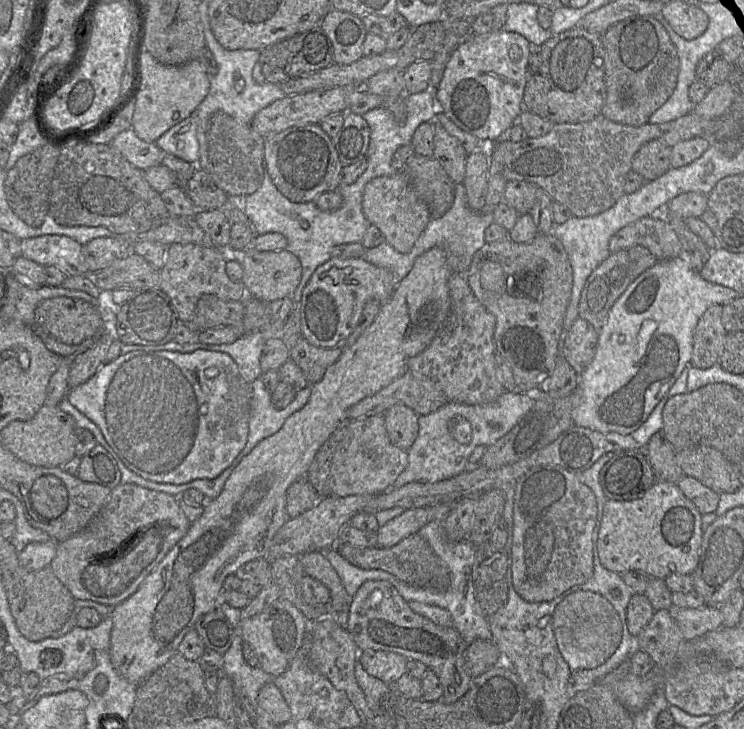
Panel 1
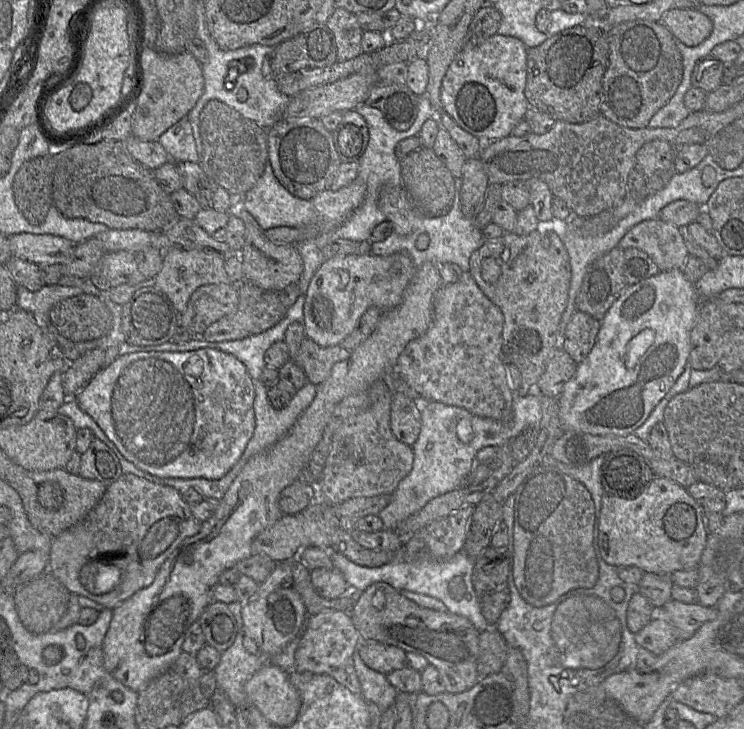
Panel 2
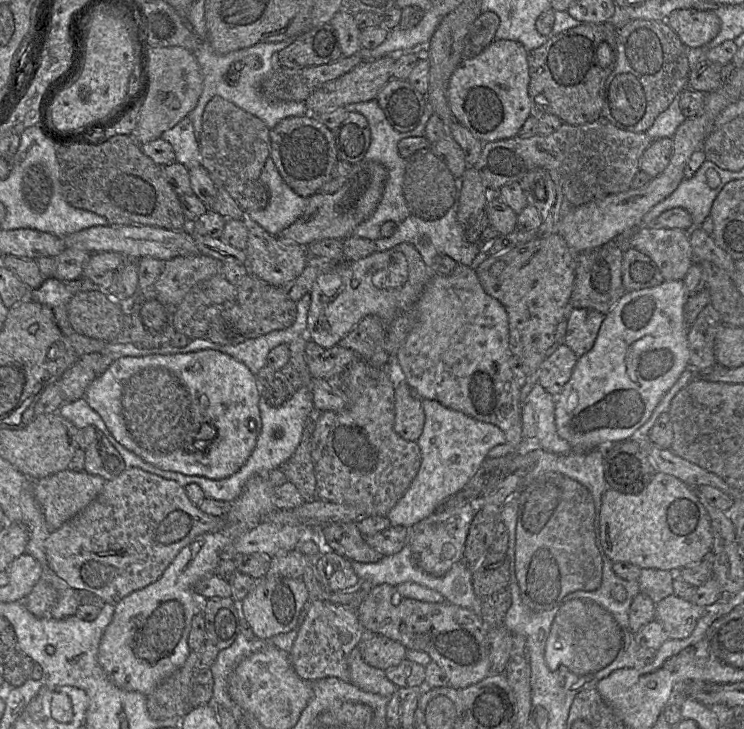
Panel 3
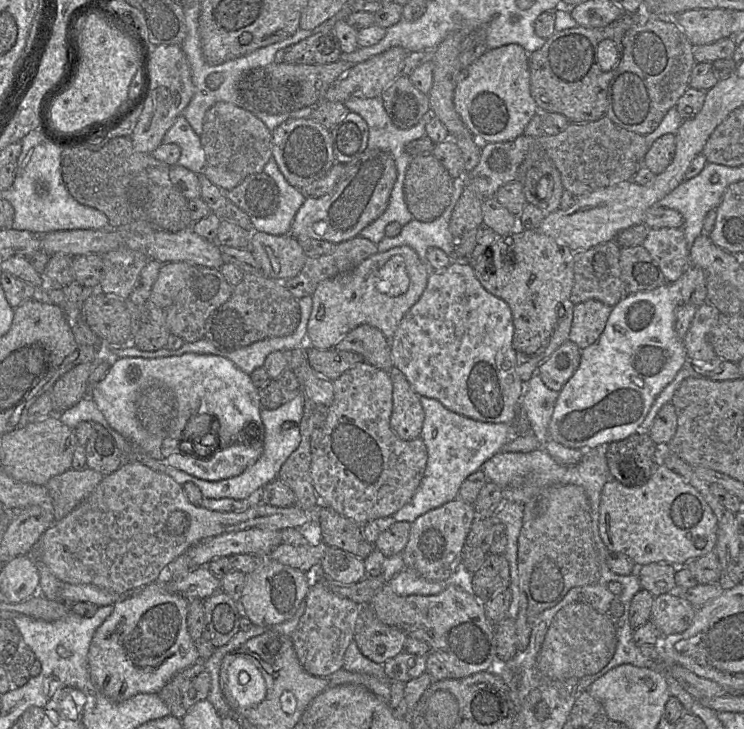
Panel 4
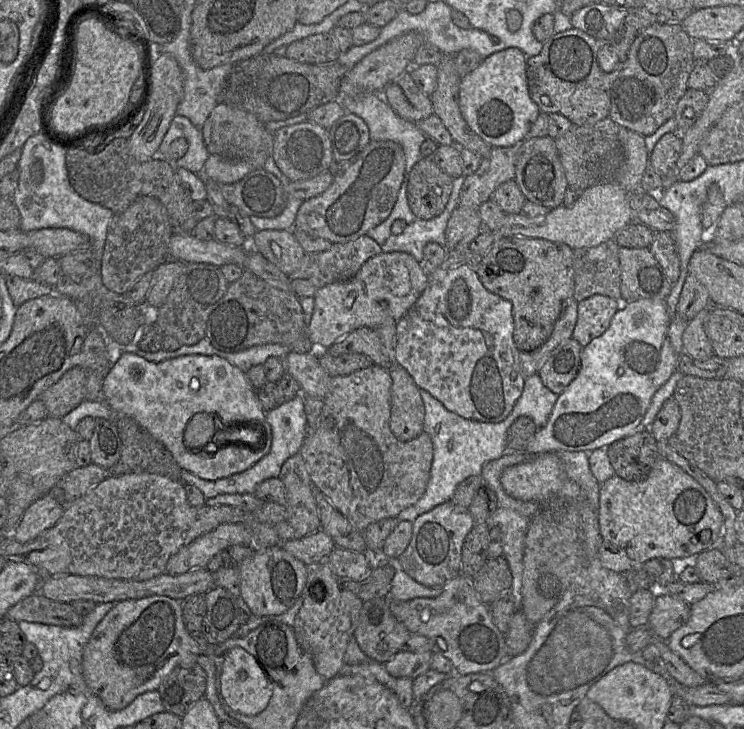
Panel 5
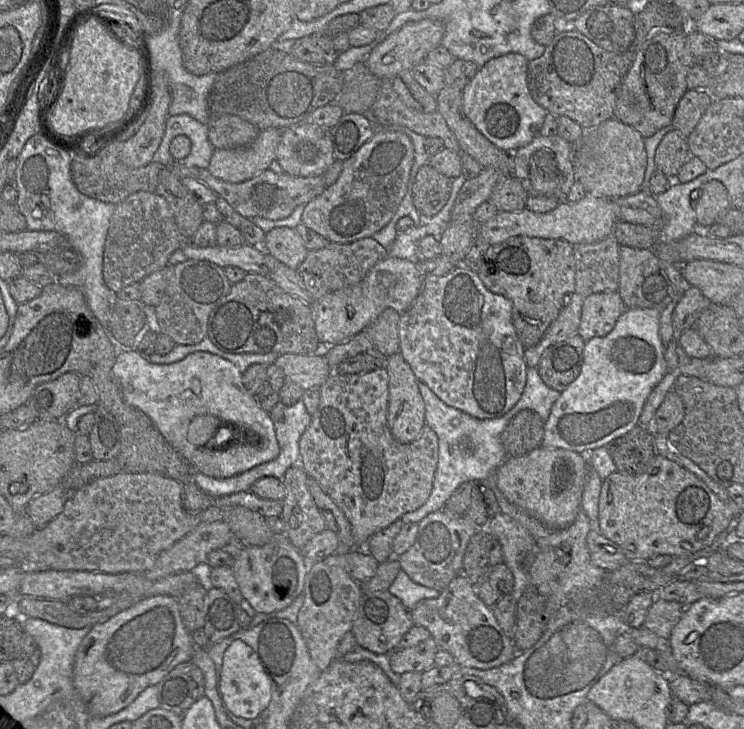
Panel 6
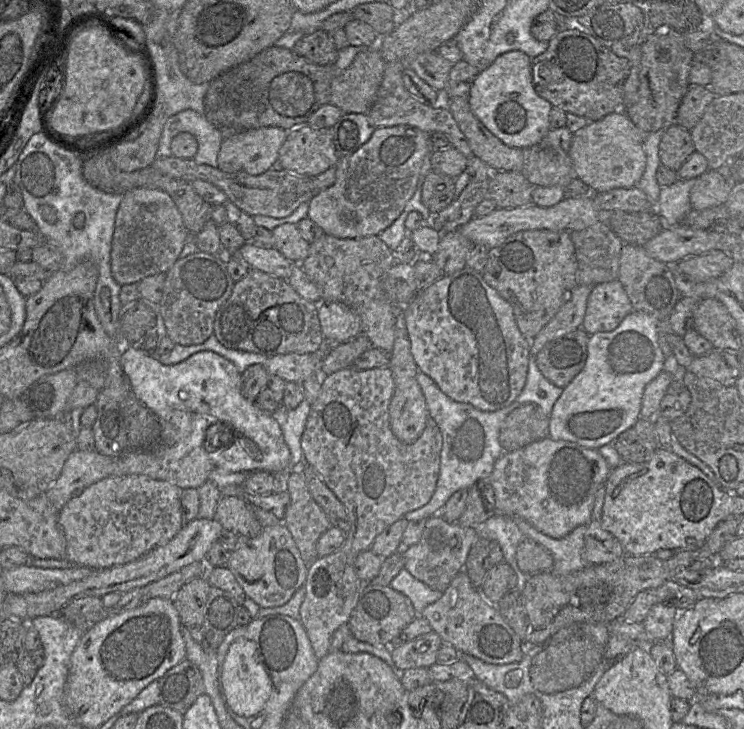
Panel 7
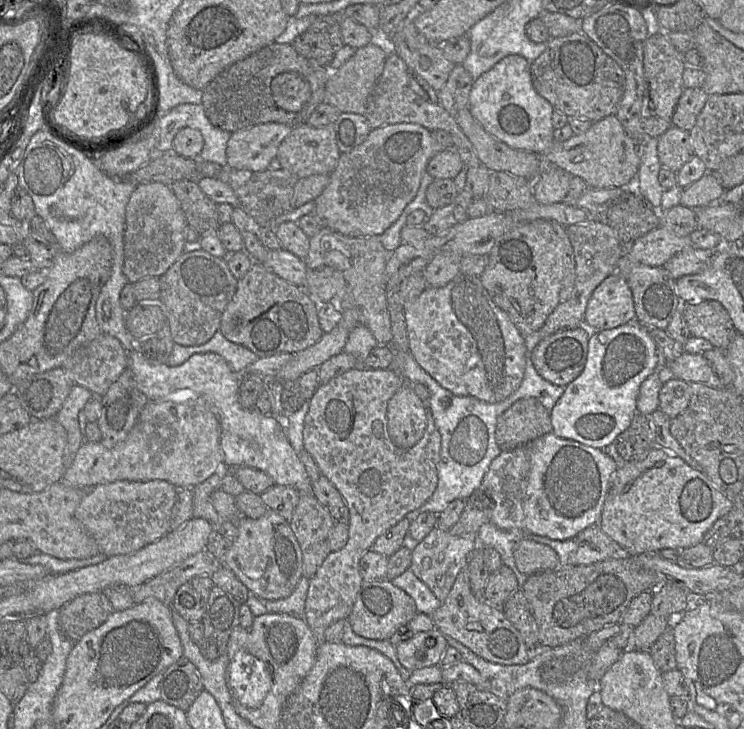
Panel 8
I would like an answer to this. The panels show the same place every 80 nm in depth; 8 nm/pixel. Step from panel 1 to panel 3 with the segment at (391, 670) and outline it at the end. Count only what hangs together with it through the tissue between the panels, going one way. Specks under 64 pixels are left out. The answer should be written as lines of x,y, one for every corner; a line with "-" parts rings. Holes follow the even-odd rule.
363,629
358,648
369,665
381,670
397,666
406,658
403,644
366,629

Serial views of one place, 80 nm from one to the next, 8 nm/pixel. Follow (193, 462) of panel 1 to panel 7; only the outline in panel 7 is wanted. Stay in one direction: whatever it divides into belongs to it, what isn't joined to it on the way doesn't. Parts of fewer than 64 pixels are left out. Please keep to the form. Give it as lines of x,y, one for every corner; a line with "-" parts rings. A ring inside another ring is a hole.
125,347
120,363
132,391
159,419
172,410
184,410
211,415
222,422
222,431
215,439
218,442
213,443
215,448
209,448
215,470
266,471
274,475
292,471
288,470
290,450
280,423
243,396
241,373
231,361
213,351
200,351
178,364
164,365
139,348

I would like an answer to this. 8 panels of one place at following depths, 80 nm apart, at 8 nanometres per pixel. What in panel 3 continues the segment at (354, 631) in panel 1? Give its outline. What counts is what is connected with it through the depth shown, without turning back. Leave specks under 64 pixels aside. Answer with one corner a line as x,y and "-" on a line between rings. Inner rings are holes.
387,583
374,585
356,609
359,621
366,630
384,635
404,645
406,649
426,652
446,673
449,685
465,688
477,683
490,674
488,627
481,616
472,610
443,602
424,602
401,596
397,588

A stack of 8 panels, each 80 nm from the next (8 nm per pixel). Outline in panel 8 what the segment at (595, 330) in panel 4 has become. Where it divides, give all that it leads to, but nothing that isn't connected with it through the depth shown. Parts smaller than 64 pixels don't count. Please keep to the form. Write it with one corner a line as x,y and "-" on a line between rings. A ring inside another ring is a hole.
615,272
606,277
593,291
584,321
595,330
612,329
636,318
634,301
627,280

